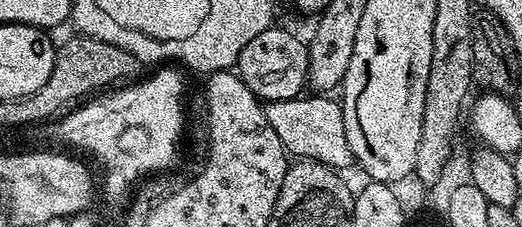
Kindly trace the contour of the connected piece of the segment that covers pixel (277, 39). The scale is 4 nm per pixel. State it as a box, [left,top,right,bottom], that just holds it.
[236,26,308,101]

